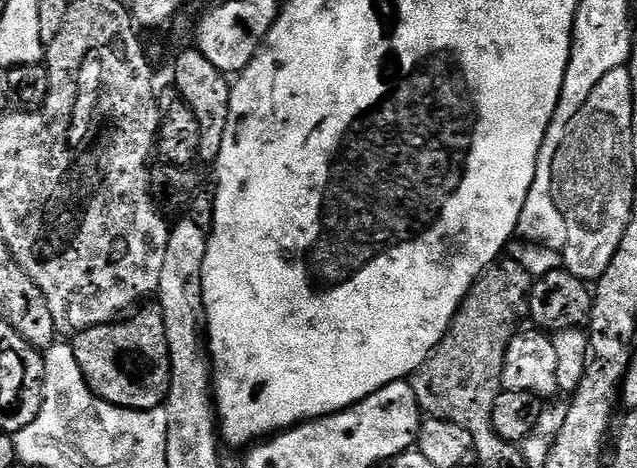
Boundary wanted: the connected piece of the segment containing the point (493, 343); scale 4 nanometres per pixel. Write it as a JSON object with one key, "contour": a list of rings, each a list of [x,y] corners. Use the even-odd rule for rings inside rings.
{"contour":[[[513,260],[504,262],[488,267],[474,282],[473,288],[466,294],[466,299],[458,305],[454,321],[447,328],[446,335],[438,341],[438,346],[426,357],[426,362],[414,371],[408,382],[409,386],[414,389],[419,411],[423,415],[451,422],[464,429],[470,426],[470,430],[474,430],[474,434],[486,434],[486,418],[492,420],[496,390],[490,387],[489,358],[493,356],[497,346],[498,349],[505,347],[519,329],[518,309],[521,306],[523,309],[527,305],[532,285],[532,277],[522,265]]]}

